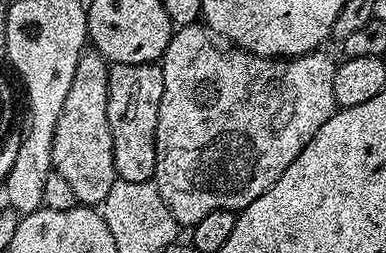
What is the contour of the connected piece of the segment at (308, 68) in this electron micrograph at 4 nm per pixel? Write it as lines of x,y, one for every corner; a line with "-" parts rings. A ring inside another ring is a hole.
203,24
182,25
173,32
170,43
166,47
162,58
164,71
164,86
162,87
162,103
158,107
158,127
156,128
156,176
154,178
158,191
162,195
162,203
170,207
170,215
174,215
177,226
191,227
202,219
202,215
210,215
210,211
219,209
231,209
239,211
245,209
258,195
262,195
274,182
298,159
302,147
318,135
318,127
326,123
338,108
334,99
334,71
337,67
335,60
324,54
324,51
303,53
301,57
259,57
253,53
247,53
245,49
225,47
214,40
213,34

